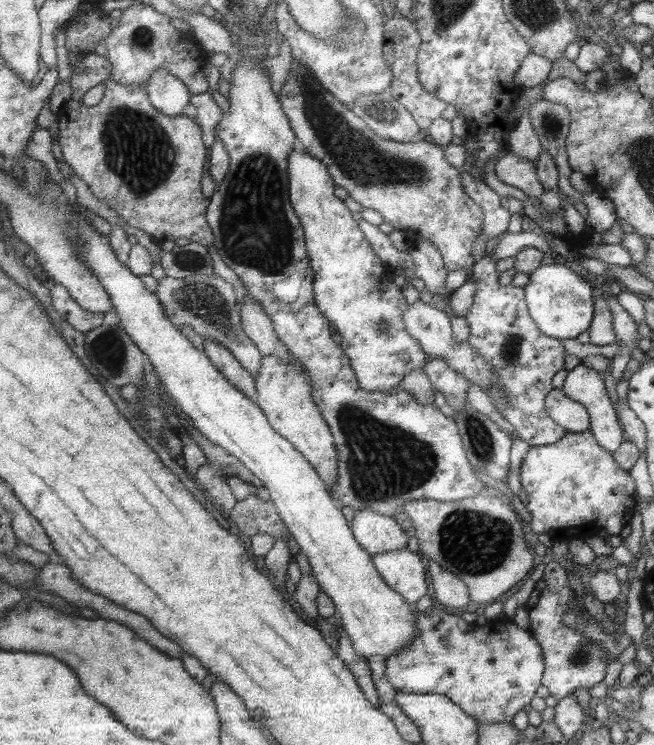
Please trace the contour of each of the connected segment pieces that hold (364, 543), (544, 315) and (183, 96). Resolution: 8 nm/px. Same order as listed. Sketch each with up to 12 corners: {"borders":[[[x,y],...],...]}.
{"borders":[[[355,511],[356,541],[370,556],[406,548],[392,517]],[[543,264],[523,287],[545,335],[575,338],[592,322],[591,288]],[[157,69],[148,80],[148,101],[161,114],[181,115],[188,87]]]}

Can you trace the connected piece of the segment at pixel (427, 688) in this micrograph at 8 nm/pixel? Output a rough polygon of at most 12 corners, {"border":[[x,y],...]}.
{"border":[[433,604],[386,657],[397,691],[511,723],[541,684],[534,636]]}

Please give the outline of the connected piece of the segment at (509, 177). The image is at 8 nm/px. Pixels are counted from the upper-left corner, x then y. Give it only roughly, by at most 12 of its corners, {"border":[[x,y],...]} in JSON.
{"border":[[509,153],[495,162],[503,184],[539,199],[535,165]]}

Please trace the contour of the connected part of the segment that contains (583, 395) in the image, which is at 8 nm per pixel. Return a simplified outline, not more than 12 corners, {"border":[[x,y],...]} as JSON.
{"border":[[583,364],[560,391],[587,408],[588,430],[611,454],[622,426],[597,371]]}

